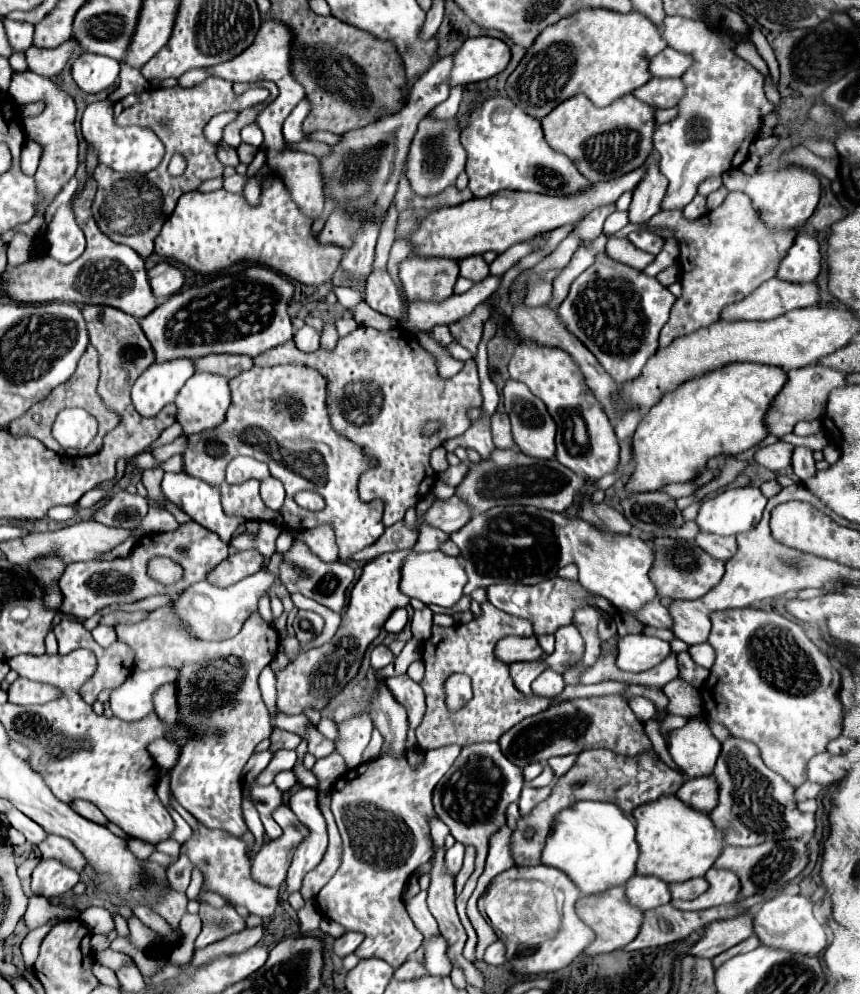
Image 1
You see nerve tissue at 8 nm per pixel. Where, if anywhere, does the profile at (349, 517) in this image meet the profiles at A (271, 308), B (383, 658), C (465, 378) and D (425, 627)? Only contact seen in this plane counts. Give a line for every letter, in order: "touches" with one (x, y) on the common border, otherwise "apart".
A: touches (224, 353)
B: apart
C: touches (336, 431)
D: apart

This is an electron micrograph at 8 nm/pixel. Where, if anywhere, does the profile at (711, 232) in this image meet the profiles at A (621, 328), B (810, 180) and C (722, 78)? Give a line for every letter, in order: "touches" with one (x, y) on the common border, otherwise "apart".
A: touches (666, 322)
B: touches (759, 213)
C: touches (671, 210)

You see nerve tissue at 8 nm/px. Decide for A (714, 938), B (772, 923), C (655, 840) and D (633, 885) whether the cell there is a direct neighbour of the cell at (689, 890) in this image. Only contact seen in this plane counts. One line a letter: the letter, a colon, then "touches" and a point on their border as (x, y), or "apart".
A: apart
B: apart
C: touches (686, 880)
D: touches (669, 891)

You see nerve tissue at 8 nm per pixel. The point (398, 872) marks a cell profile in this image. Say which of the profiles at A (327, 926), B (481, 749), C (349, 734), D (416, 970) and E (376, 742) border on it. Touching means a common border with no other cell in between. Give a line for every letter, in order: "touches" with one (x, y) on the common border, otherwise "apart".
A: touches (335, 921)
B: touches (437, 784)
C: touches (354, 767)
D: touches (403, 963)
E: touches (371, 759)

